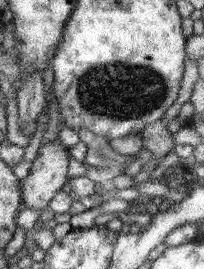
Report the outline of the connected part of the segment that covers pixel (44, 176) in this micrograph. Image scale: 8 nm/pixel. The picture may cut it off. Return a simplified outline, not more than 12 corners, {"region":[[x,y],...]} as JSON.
{"region":[[41,144],[21,180],[22,207],[44,210],[66,189],[72,151]]}

